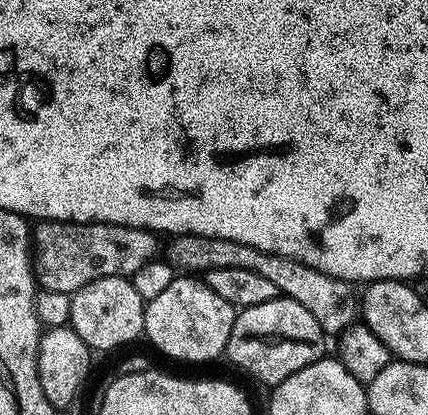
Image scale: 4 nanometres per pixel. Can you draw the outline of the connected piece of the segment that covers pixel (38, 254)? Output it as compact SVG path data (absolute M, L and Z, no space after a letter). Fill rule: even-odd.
M41 221L31 231L31 268L38 288L72 296L92 279L112 275L133 276L154 258L154 232L118 223L59 223Z

